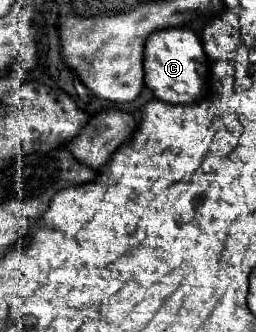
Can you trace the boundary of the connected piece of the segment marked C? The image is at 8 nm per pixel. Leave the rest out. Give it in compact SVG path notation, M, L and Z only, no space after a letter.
M172 27L152 33L144 45L144 71L146 85L158 99L166 103L194 103L206 95L208 59L198 35L192 29Z

